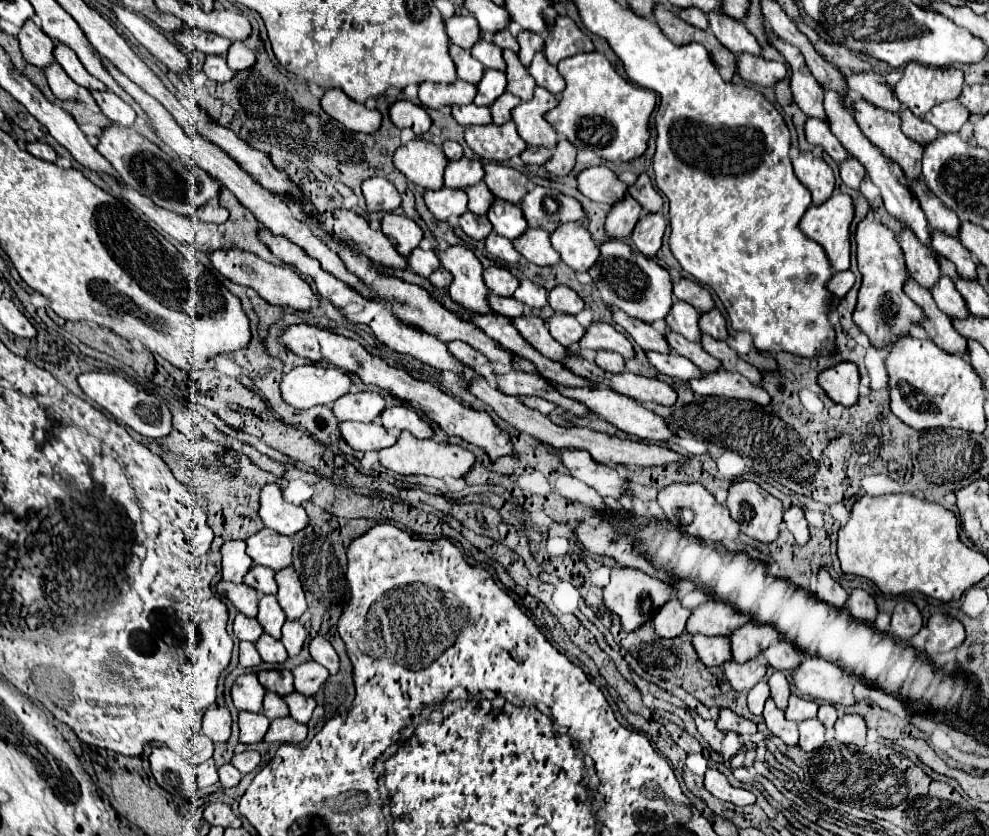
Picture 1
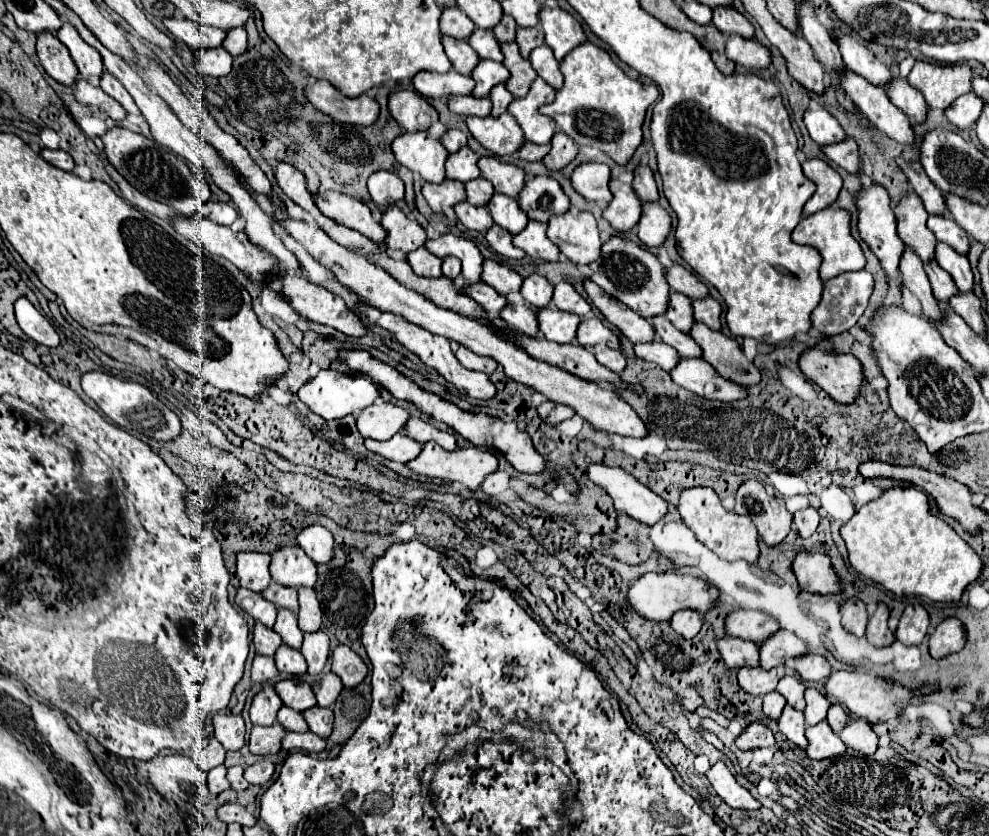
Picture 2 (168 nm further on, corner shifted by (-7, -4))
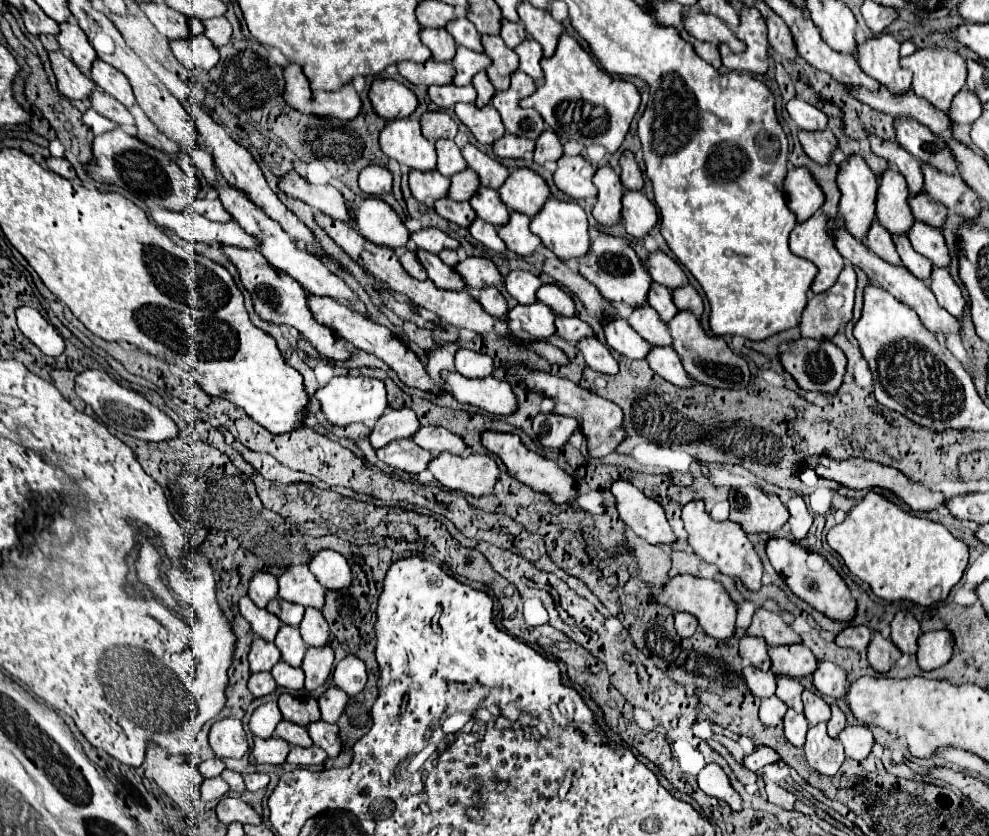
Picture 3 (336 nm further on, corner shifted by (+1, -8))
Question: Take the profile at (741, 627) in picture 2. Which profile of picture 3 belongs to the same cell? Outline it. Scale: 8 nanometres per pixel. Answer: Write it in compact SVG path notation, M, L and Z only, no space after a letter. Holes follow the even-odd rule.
M758 608L754 612L752 622L746 628L746 634L764 638L768 646L782 646L782 644L800 642L800 636L788 628L788 624L780 618L780 614L770 612L766 608Z

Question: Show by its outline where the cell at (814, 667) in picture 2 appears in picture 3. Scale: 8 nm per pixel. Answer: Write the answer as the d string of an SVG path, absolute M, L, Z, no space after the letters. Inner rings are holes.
M818 662L818 668L812 674L812 684L820 694L842 698L846 688L846 672L832 662Z

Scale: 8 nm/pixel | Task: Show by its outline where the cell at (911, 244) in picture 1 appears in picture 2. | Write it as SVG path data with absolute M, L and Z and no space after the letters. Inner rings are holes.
M906 192L906 196L900 198L900 202L892 208L898 222L898 236L904 244L912 246L914 252L926 262L934 258L936 238L926 226L928 212L924 210L924 204L916 192Z

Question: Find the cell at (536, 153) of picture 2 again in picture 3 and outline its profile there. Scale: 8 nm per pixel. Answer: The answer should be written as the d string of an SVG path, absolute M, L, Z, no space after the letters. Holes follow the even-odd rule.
M506 134L494 144L494 154L498 158L524 158L528 152L534 152L534 140L524 140L512 134Z

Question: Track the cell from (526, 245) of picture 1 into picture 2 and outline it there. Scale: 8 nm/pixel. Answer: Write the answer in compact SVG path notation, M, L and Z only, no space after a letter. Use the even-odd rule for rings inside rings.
M528 220L526 228L514 236L512 240L518 248L522 248L532 258L542 258L546 262L558 260L558 246L552 244L546 236L546 224L540 224L536 220Z

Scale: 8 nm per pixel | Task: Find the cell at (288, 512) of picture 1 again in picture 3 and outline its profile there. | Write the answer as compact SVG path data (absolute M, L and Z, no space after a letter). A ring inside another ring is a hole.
M334 550L316 552L316 556L312 556L308 568L324 588L332 588L332 590L348 588L348 584L352 580L346 558Z

